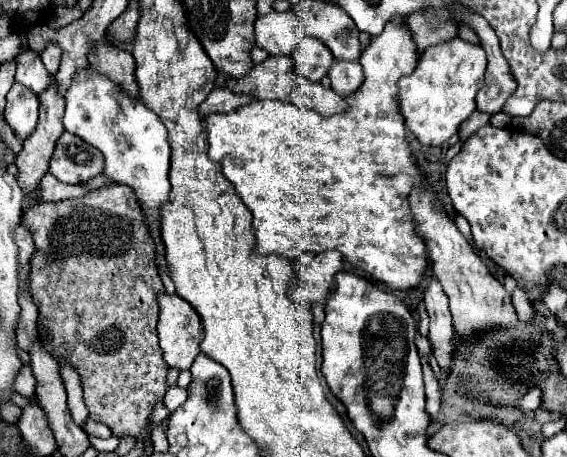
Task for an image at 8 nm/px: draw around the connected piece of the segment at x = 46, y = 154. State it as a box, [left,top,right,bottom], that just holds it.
[16,86,64,212]

